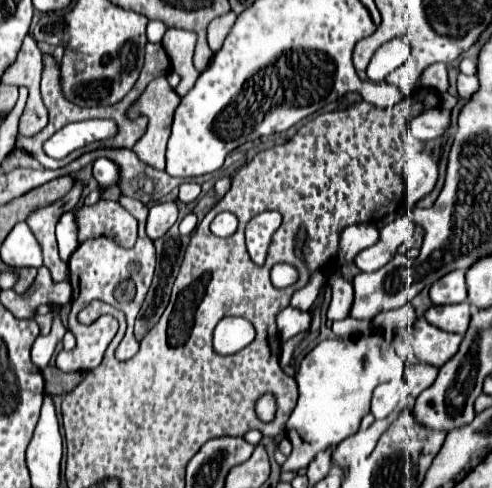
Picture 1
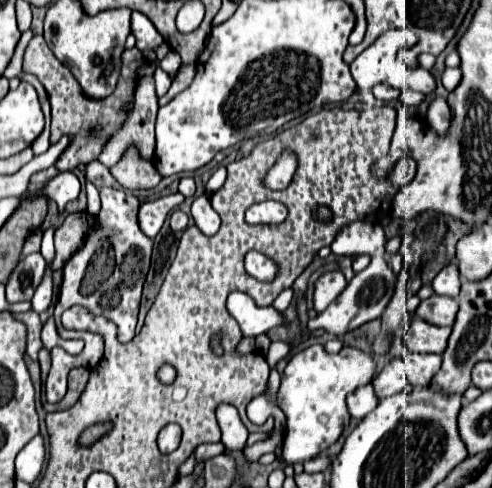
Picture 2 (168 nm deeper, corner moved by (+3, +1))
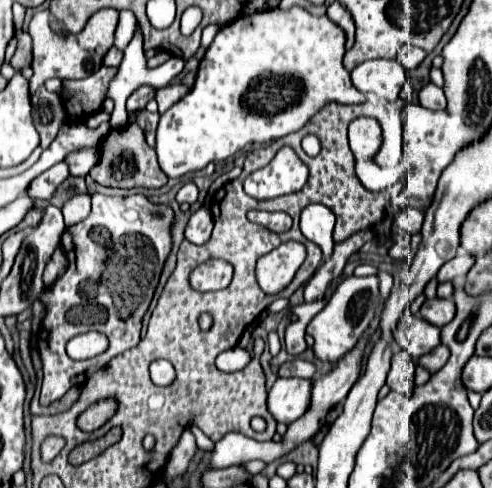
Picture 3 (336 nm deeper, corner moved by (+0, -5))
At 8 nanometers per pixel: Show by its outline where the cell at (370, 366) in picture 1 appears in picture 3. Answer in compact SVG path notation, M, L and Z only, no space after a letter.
M277 378L267 396L269 414L277 422L291 424L301 418L311 402L311 380Z

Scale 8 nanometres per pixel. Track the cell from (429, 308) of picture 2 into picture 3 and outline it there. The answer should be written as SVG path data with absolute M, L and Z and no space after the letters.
M431 298L421 306L421 316L423 316L423 320L443 328L445 324L449 324L449 320L453 320L455 304L453 304L453 300Z

